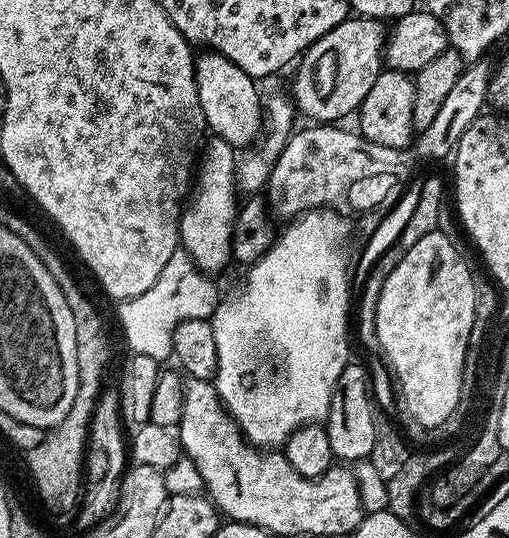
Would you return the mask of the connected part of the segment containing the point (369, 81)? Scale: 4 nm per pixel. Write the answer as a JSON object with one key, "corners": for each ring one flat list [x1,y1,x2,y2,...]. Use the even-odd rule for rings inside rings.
{"corners":[[348,16,337,28,325,32,309,49,303,51,294,67,295,79,290,93,296,111,315,124,335,124,339,118,356,113,360,104,369,96,369,88,384,69,383,47,388,31,378,18],[299,66,299,67,298,67],[295,93,295,94,294,94]]}

